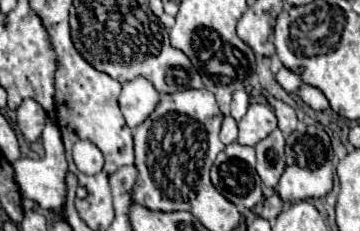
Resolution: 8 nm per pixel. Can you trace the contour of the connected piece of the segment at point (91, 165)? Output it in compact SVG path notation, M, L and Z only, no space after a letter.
M79 139L73 145L73 161L81 173L88 175L99 173L104 165L103 154L87 139Z

